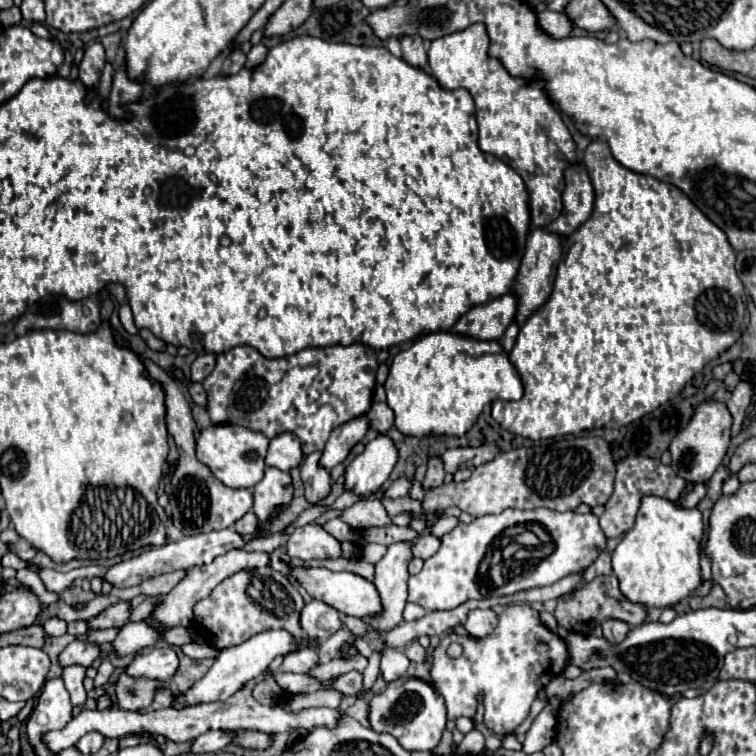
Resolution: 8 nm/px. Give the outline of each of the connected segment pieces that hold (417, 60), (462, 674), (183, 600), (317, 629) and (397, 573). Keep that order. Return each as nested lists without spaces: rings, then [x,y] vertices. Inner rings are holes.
[[[415,34],[415,36],[403,36],[401,38],[401,48],[403,48],[403,60],[409,62],[411,66],[425,68],[427,66],[427,42]]]
[[[513,604],[505,608],[505,612],[499,616],[499,626],[481,642],[475,642],[471,638],[463,638],[457,634],[445,636],[433,652],[431,678],[435,682],[437,692],[445,698],[449,718],[457,718],[457,716],[473,718],[477,712],[477,698],[483,698],[485,726],[491,732],[505,736],[505,734],[511,734],[529,716],[529,710],[537,698],[537,692],[543,686],[547,686],[553,678],[557,678],[565,666],[567,666],[567,646],[563,646],[563,640],[539,622],[539,614],[533,608]],[[453,642],[463,646],[463,654],[459,658],[451,658],[447,654],[447,648]]]
[[[231,550],[225,556],[215,558],[211,564],[207,566],[195,566],[193,570],[187,572],[187,576],[163,598],[163,602],[151,612],[151,616],[155,620],[159,620],[163,626],[187,626],[191,624],[191,614],[193,614],[193,604],[201,598],[205,598],[221,580],[225,580],[227,576],[239,572],[239,570],[253,570],[253,568],[261,568],[269,564],[269,554],[267,552],[245,552],[245,550]]]
[[[311,600],[301,610],[301,628],[307,636],[327,640],[341,626],[339,612],[325,602]]]
[[[401,540],[387,548],[387,554],[375,564],[375,586],[379,590],[383,602],[383,614],[377,620],[377,628],[381,632],[391,630],[403,618],[403,608],[407,602],[407,578],[409,578],[409,562],[411,542]]]

